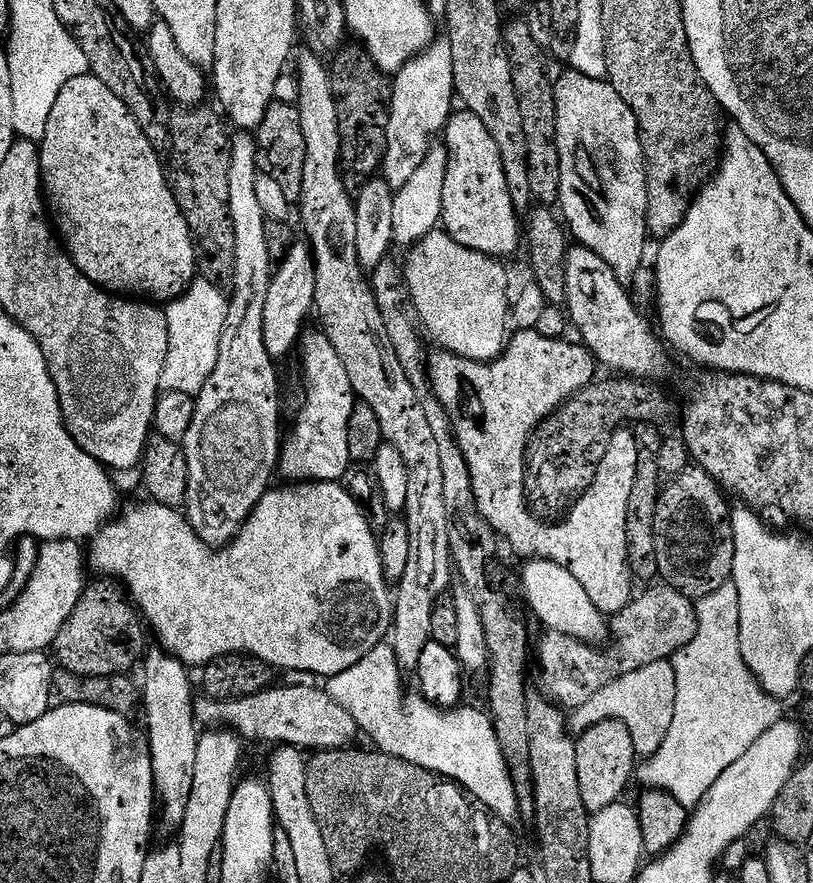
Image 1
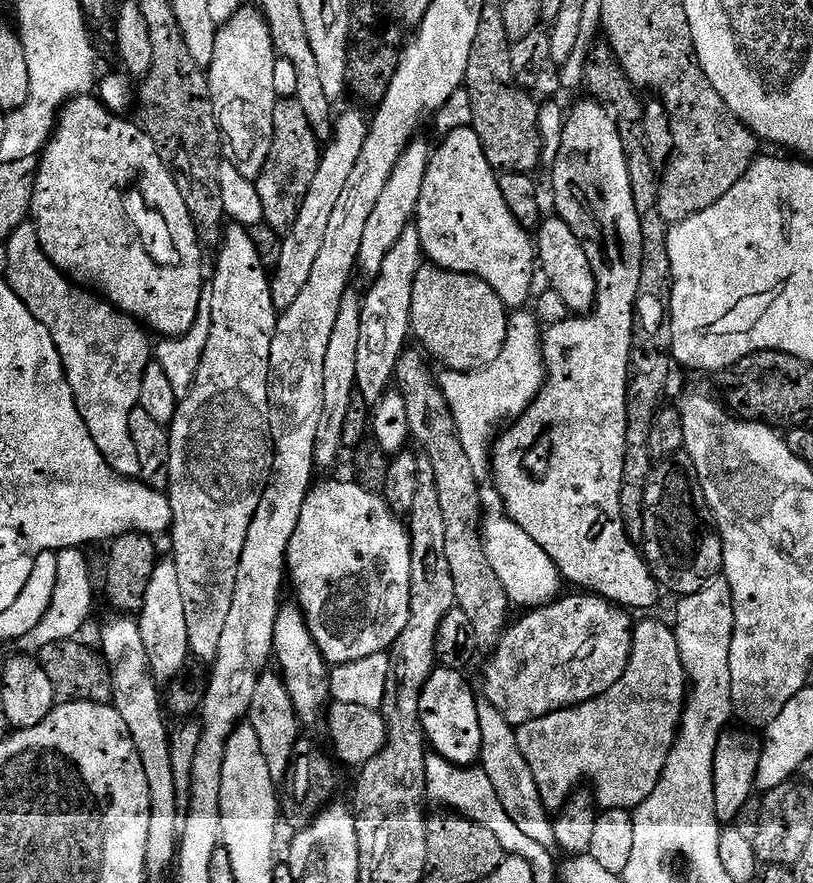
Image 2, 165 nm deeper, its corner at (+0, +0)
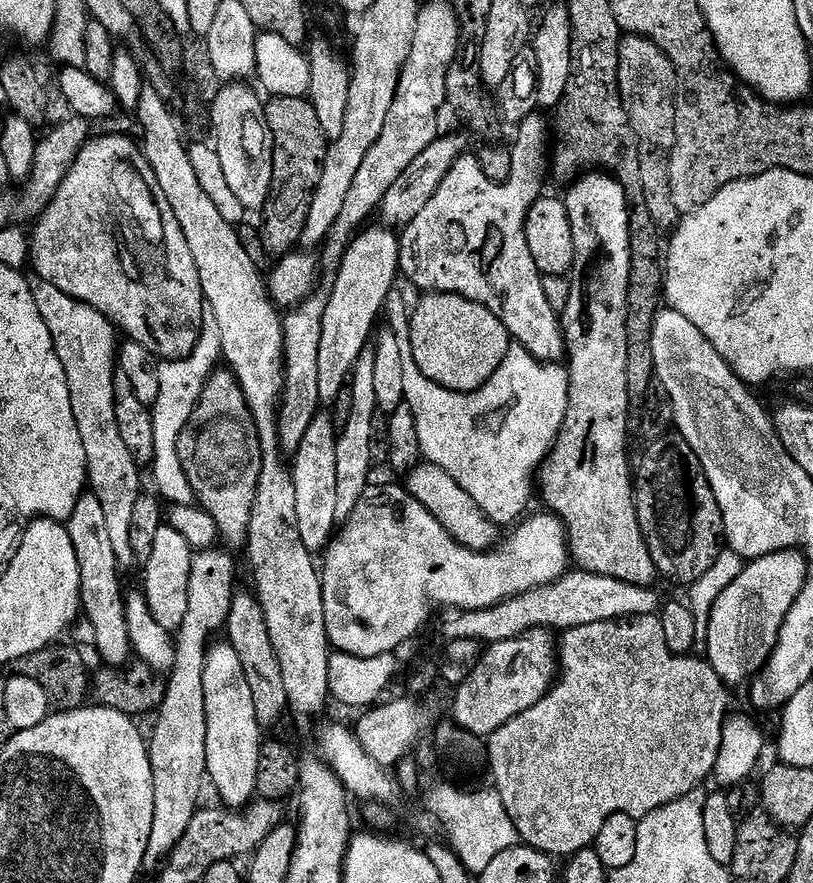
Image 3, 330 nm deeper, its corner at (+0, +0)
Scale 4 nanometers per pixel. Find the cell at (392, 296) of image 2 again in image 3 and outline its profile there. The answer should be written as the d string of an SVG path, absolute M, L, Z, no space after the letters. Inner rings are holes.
M366 350L358 358L355 368L350 377L350 401L352 408L346 414L348 420L339 429L336 441L338 442L338 458L336 468L338 470L338 507L336 507L337 521L343 522L350 518L354 506L362 498L362 494L370 487L368 475L372 472L374 461L370 454L370 442L372 441L372 431L374 422L378 416L376 399L374 398L374 370L376 369L376 353Z

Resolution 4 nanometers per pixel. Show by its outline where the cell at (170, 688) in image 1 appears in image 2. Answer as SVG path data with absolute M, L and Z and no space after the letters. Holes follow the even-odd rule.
M157 563L154 574L150 578L150 587L146 589L148 602L138 613L142 643L146 646L146 658L150 658L150 670L160 682L171 682L178 673L185 671L190 660L186 634L186 610L182 607L178 570L175 563L167 563Z

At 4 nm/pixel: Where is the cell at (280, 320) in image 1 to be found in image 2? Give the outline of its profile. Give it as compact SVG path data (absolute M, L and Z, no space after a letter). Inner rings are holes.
M360 112L339 113L334 124L330 143L323 149L318 166L318 174L314 174L314 183L310 186L310 194L306 194L306 202L302 202L302 210L298 210L298 218L292 229L283 237L282 258L271 273L272 301L278 310L288 308L310 279L314 261L322 251L322 242L326 239L326 230L330 218L334 214L334 206L338 198L342 198L342 190L346 186L354 166L362 154L362 146L368 137L369 117Z

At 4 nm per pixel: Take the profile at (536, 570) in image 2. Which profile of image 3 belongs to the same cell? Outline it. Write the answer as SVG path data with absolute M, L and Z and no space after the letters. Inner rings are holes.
M423 461L407 473L405 480L407 481L404 482L404 486L411 496L421 502L422 506L425 506L426 510L442 523L447 533L464 548L483 552L497 545L500 538L499 527L488 516L485 516L474 502L474 498L466 494L446 470L428 461Z

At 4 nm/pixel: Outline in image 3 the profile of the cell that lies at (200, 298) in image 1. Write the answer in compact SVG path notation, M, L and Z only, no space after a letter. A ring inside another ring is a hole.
M208 314L204 317L204 328L196 343L196 349L181 360L165 360L158 370L158 398L151 405L154 422L154 458L150 465L152 476L156 479L155 491L169 505L192 504L194 497L192 487L182 470L182 462L178 458L176 443L194 410L200 401L212 373L217 371L222 360L222 342L218 334L218 322ZM217 363L217 364L216 364ZM168 499L168 500L167 500Z

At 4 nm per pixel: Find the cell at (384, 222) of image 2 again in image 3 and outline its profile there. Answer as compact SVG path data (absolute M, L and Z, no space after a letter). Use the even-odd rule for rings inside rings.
M365 227L349 243L340 268L331 281L326 314L322 314L322 340L318 342L318 394L321 401L341 399L340 391L343 388L345 391L358 358L369 347L368 339L371 336L373 339L376 319L381 319L386 298L397 287L400 238L391 227L381 227Z

